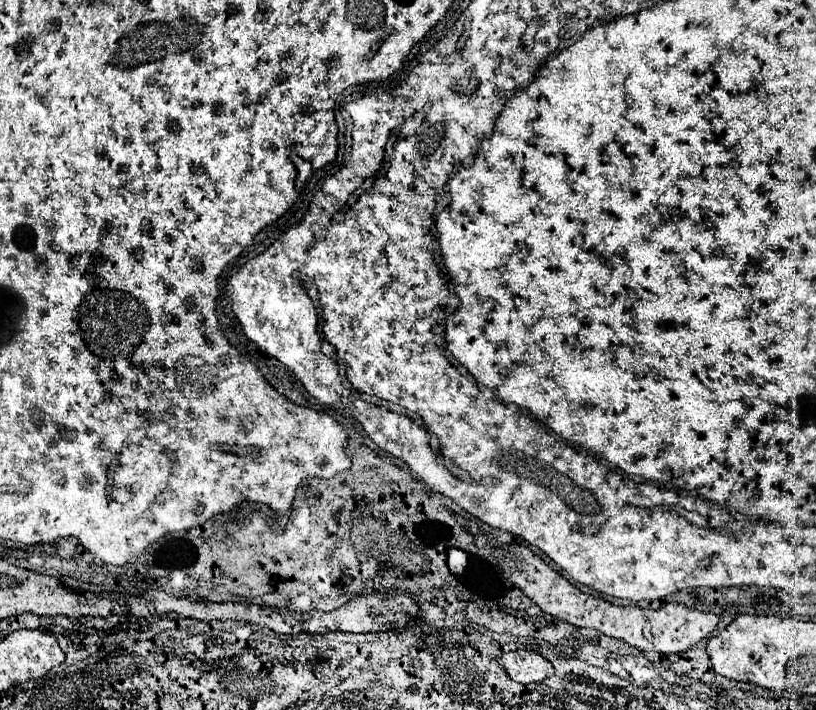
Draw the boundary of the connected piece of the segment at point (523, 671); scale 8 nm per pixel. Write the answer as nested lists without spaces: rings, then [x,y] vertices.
[[[510,651],[504,653],[498,663],[504,667],[506,675],[513,680],[524,680],[523,675],[527,675],[527,680],[542,682],[553,675],[553,666],[544,657],[540,657],[534,651]]]

